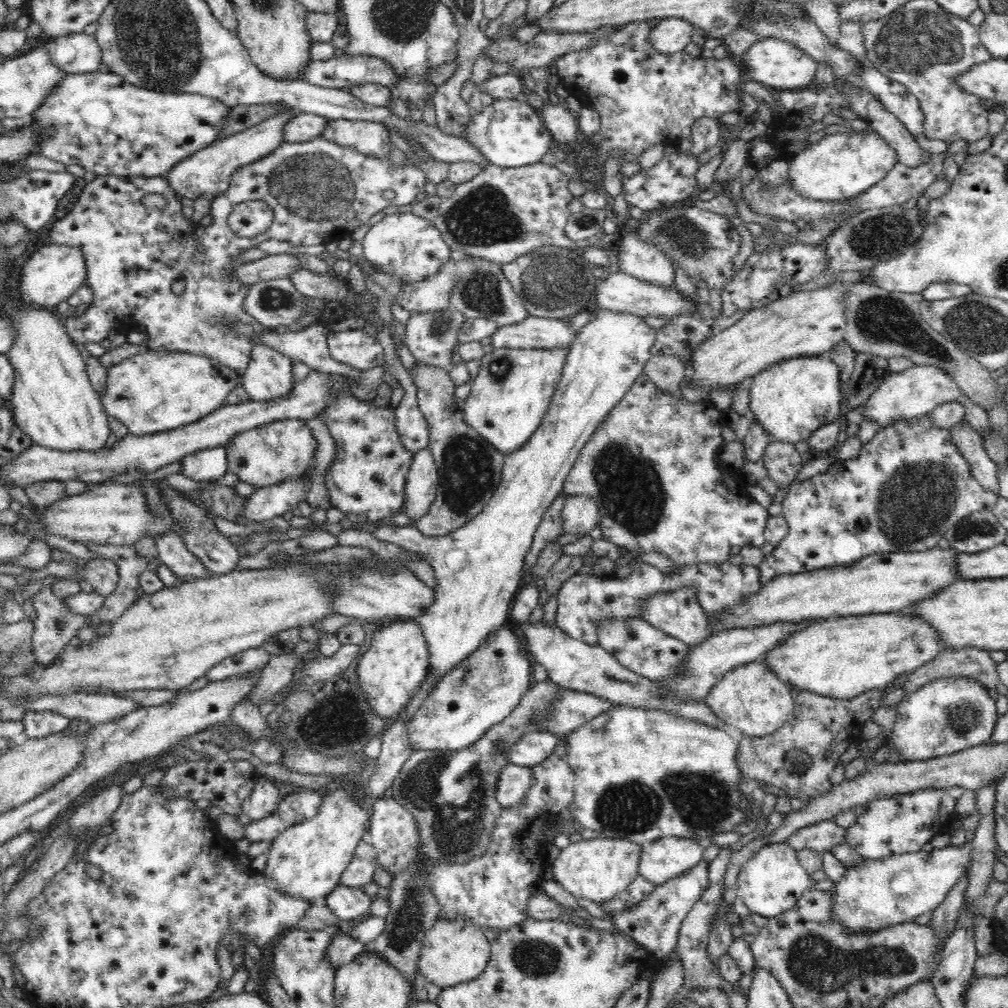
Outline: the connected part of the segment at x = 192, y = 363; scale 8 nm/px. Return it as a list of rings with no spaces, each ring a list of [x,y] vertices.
[[[150,348],[138,349],[134,356],[107,371],[106,393],[99,397],[100,403],[108,418],[120,420],[120,423],[126,425],[128,432],[136,436],[174,430],[208,416],[226,404],[228,393],[241,385],[242,375],[206,355]]]

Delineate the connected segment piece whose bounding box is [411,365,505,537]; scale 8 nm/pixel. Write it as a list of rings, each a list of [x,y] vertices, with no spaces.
[[[416,365],[411,378],[417,387],[417,403],[429,428],[428,447],[438,468],[439,483],[429,511],[414,524],[427,537],[441,537],[470,522],[492,498],[502,478],[505,455],[488,444],[477,432],[462,433],[461,408],[454,399],[452,373],[442,367]]]

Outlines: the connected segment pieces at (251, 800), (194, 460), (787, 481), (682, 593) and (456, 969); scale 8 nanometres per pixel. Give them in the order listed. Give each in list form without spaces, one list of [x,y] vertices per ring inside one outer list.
[[[261,776],[256,779],[253,792],[241,804],[242,813],[247,814],[254,821],[267,817],[278,806],[280,799],[278,796],[278,783],[271,778]]]
[[[222,446],[186,455],[180,463],[183,468],[181,473],[196,481],[216,481],[228,472],[228,455]]]
[[[771,441],[766,447],[763,463],[767,476],[782,490],[789,488],[803,467],[797,445],[788,442]]]
[[[682,588],[668,594],[654,594],[646,600],[642,619],[650,625],[662,630],[666,634],[682,640],[688,646],[702,644],[710,635],[714,635],[710,629],[710,619],[701,608],[697,591],[694,588]]]
[[[438,919],[422,939],[421,953],[417,968],[430,982],[443,989],[469,981],[482,975],[491,955],[491,942],[484,937],[484,931],[478,925],[464,923],[464,919]]]

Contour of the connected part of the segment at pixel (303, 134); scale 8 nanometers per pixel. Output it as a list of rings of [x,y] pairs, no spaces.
[[[300,113],[287,122],[284,132],[285,142],[302,143],[321,137],[329,126],[329,120],[316,114]]]

